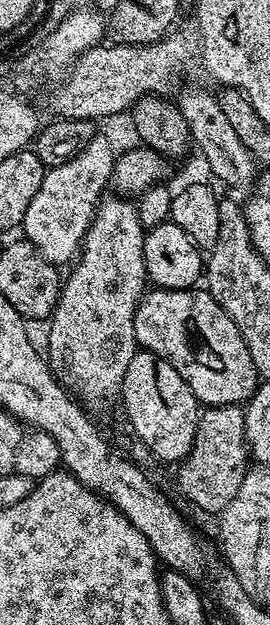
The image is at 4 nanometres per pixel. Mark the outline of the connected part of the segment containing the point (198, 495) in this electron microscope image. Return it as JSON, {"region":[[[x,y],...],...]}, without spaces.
{"region":[[[238,405],[209,406],[197,417],[195,442],[180,461],[177,484],[181,492],[197,508],[219,514],[231,506],[231,498],[243,486],[243,478],[251,464],[251,453],[245,444],[245,413]]]}

